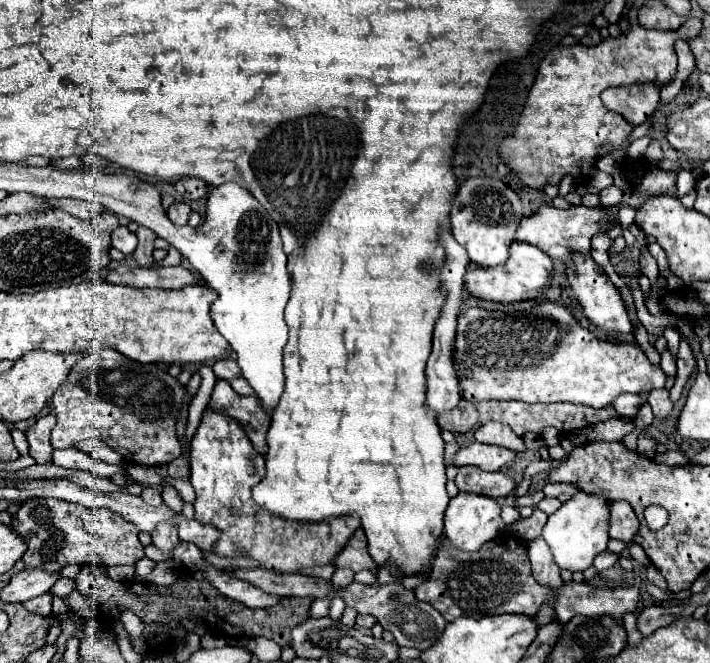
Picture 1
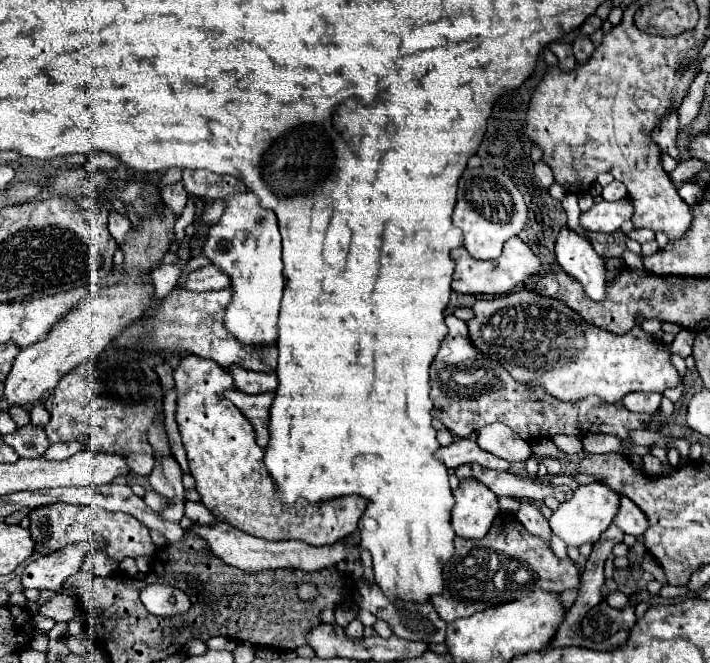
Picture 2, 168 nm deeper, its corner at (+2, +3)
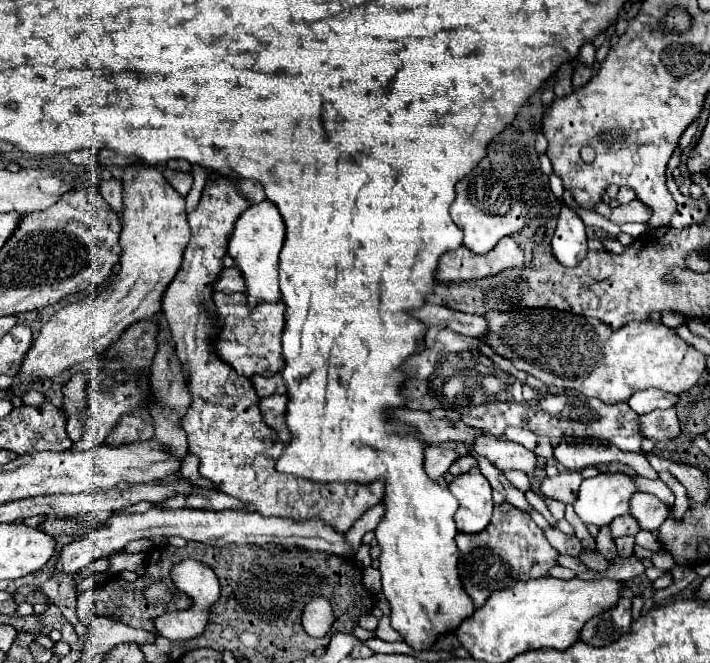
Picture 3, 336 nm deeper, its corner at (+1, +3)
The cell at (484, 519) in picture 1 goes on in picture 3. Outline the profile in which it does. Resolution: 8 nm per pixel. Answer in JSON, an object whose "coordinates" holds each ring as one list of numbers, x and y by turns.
{"coordinates":[[470,470,462,476,456,476,452,484,448,484,450,492,458,498,460,508,456,512,458,532,478,534,482,532,492,518,492,486,482,476,480,470]]}

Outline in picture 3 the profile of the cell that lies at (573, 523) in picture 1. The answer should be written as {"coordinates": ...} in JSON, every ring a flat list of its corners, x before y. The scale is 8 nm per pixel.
{"coordinates":[[618,472,618,474,598,474,598,476,582,482,582,486,578,490,578,498,574,502,574,512,586,526,594,524,594,526,602,528,602,526,608,526,616,516,622,516,622,514,628,512,628,502,630,502,630,496,634,492,636,492,636,486,630,480,630,476,626,476,622,472]]}

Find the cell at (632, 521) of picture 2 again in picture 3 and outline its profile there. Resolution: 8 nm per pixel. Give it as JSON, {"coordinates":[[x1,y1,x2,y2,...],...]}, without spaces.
{"coordinates":[[636,492,630,500,630,516,638,522,642,530,656,532,658,526,666,520,668,516,668,506,662,504,656,496,652,494,642,494]]}

